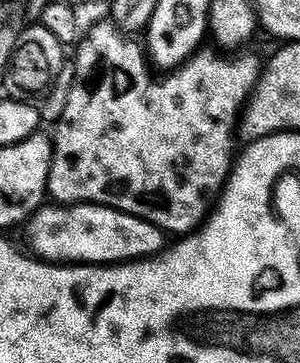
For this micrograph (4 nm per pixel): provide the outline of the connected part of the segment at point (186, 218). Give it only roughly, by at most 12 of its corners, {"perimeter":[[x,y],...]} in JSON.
{"perimeter":[[83,34],[48,197],[195,233],[260,81],[252,51],[152,77]]}

